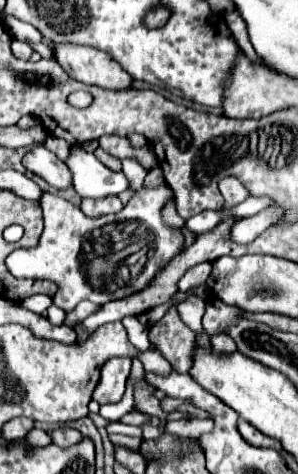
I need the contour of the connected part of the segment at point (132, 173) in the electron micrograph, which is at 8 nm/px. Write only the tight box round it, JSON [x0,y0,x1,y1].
[122,159,148,191]

